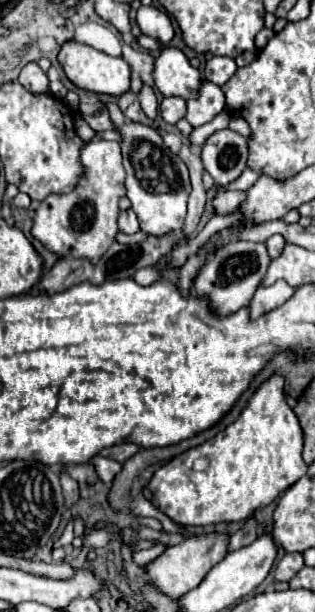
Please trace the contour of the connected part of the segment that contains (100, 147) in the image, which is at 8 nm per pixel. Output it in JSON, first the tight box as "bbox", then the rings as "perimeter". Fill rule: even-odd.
{"bbox":[30,141,126,263],"perimeter":[[[90,141],[82,151],[82,165],[86,173],[72,193],[50,195],[40,203],[30,233],[60,259],[88,259],[96,263],[116,241],[118,201],[126,195],[120,145],[116,141]]]}

